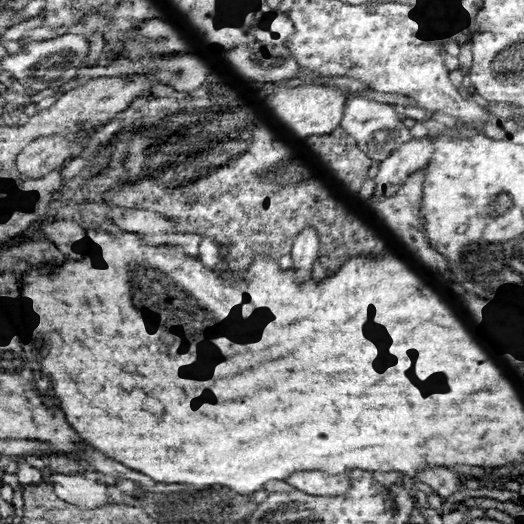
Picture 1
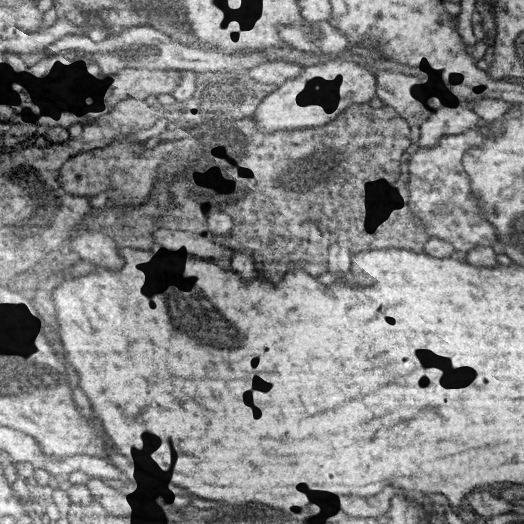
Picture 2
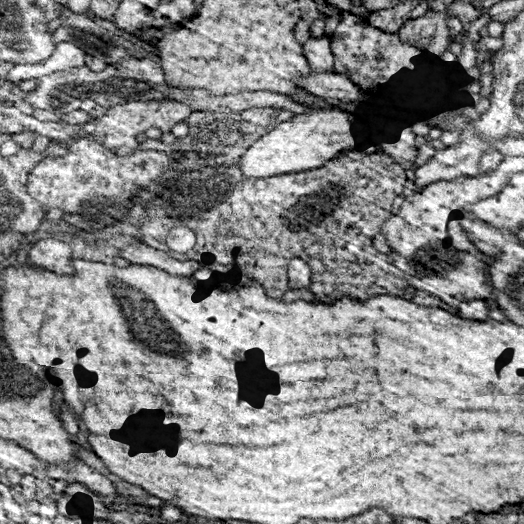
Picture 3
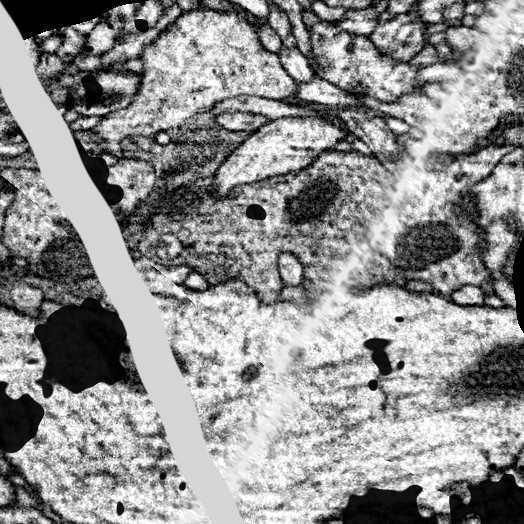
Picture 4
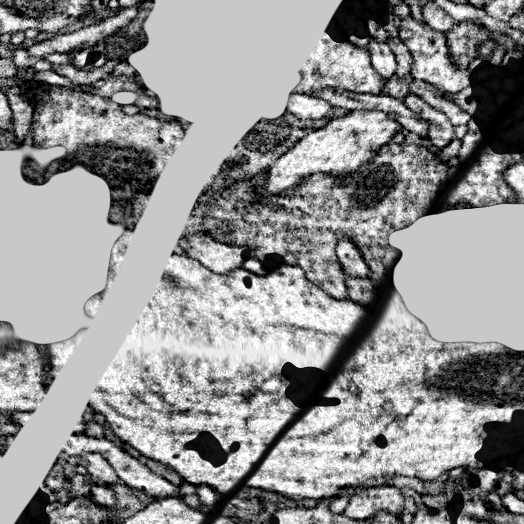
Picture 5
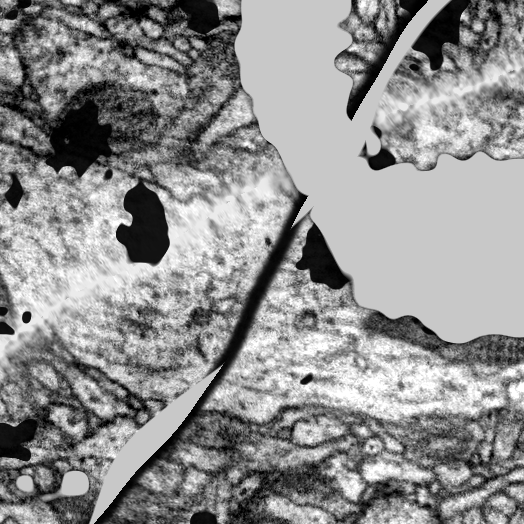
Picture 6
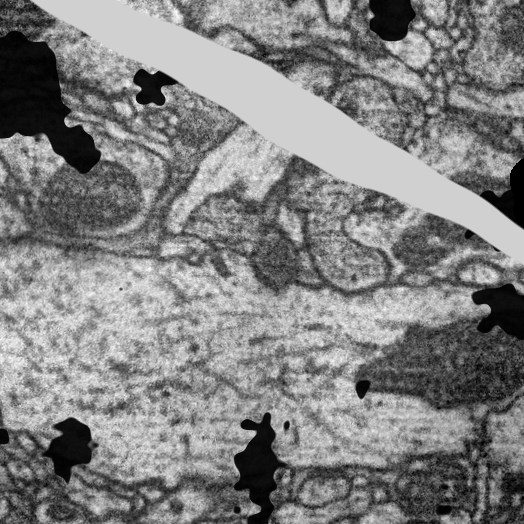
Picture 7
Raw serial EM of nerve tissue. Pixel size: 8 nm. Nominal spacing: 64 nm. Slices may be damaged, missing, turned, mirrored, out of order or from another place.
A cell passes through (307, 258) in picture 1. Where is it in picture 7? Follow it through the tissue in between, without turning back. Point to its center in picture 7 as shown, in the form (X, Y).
(290, 221)

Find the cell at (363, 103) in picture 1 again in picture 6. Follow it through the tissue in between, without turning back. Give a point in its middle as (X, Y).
(386, 24)

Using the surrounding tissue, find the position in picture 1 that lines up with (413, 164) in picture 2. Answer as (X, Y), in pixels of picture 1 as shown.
(372, 196)

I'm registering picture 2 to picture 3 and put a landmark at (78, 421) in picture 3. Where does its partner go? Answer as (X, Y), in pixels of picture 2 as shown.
(91, 412)

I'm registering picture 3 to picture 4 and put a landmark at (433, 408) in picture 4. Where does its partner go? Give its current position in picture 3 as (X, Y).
(460, 429)

